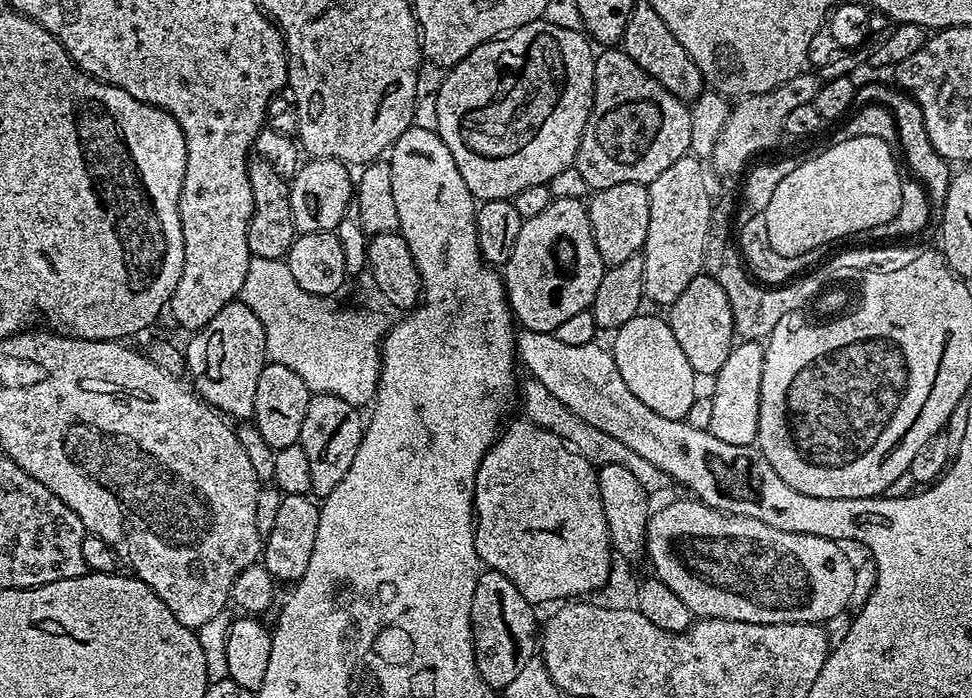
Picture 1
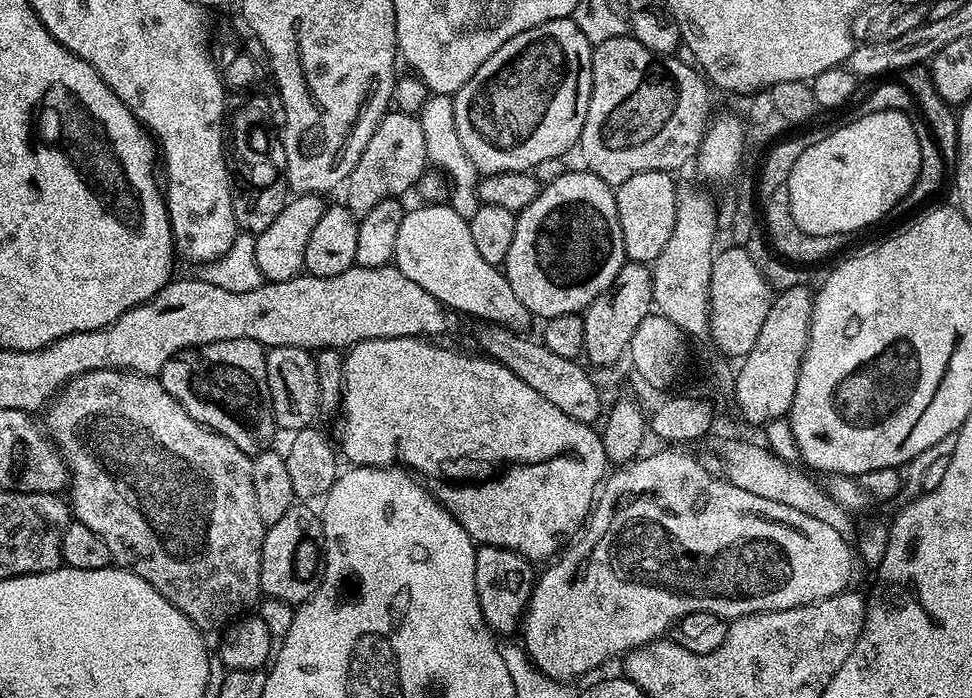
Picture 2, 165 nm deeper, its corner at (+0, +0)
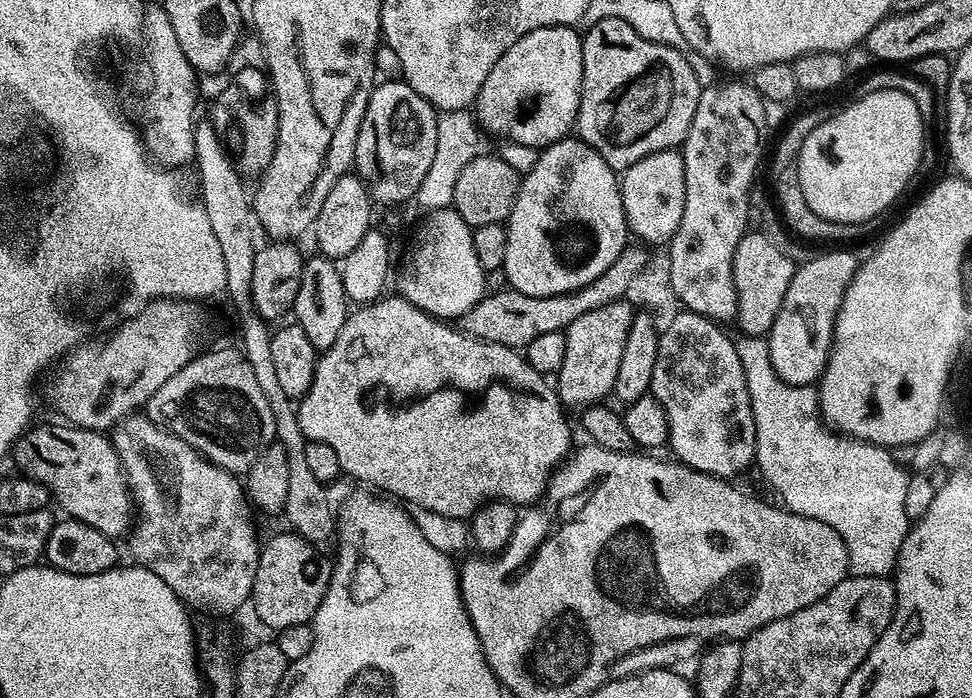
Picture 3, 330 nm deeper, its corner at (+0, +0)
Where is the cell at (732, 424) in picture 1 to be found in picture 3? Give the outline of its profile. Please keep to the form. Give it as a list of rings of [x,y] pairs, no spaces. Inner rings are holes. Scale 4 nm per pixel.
[[[824,250],[821,256],[813,255],[811,258],[803,261],[797,267],[795,274],[792,276],[790,286],[786,286],[786,298],[782,298],[782,306],[778,310],[778,314],[774,318],[772,323],[772,329],[768,331],[766,337],[769,346],[770,362],[773,363],[773,368],[778,374],[778,378],[785,380],[787,384],[810,384],[815,385],[819,381],[820,377],[824,374],[824,368],[828,365],[828,355],[832,352],[832,329],[836,326],[836,315],[838,310],[842,306],[842,298],[844,297],[844,291],[847,290],[848,284],[854,278],[858,267],[858,259],[852,252],[832,252],[836,250]]]

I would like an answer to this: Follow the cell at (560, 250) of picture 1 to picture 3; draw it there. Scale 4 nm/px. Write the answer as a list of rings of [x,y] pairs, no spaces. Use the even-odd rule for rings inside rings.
[[[565,138],[548,145],[547,148],[541,151],[538,162],[535,163],[534,168],[522,176],[520,189],[516,195],[512,212],[506,221],[506,227],[508,237],[506,238],[506,258],[504,259],[502,275],[508,279],[507,287],[511,289],[511,291],[530,294],[531,296],[557,296],[558,294],[573,292],[582,286],[586,286],[590,282],[594,282],[594,278],[598,278],[603,274],[603,272],[621,256],[630,240],[626,214],[622,206],[620,176],[618,175],[617,169],[608,165],[606,158],[602,158],[602,154],[598,154],[598,150],[594,150],[586,141],[579,138]]]

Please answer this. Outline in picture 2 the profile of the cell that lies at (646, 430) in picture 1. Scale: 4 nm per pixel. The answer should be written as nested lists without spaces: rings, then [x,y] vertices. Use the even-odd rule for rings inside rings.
[[[424,202],[421,208],[409,207],[402,218],[402,226],[398,229],[398,242],[394,242],[394,266],[406,274],[426,294],[434,294],[447,308],[455,310],[457,313],[469,312],[472,316],[477,316],[480,320],[486,320],[489,325],[500,325],[503,328],[513,330],[524,330],[528,323],[534,320],[531,312],[514,294],[510,286],[508,277],[497,265],[486,262],[478,255],[478,250],[474,250],[474,238],[470,235],[470,226],[461,215],[454,210],[448,202]]]

